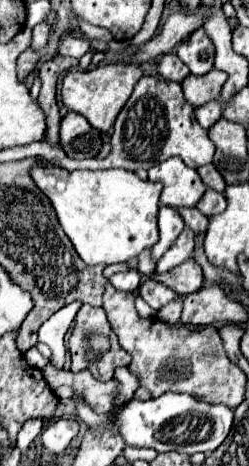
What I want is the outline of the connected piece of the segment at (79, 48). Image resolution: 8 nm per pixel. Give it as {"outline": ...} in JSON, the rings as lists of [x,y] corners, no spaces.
{"outline":[[[61,39],[59,45],[57,45],[57,53],[61,57],[75,57],[75,59],[81,59],[89,49],[85,49],[85,41],[81,39]]]}

